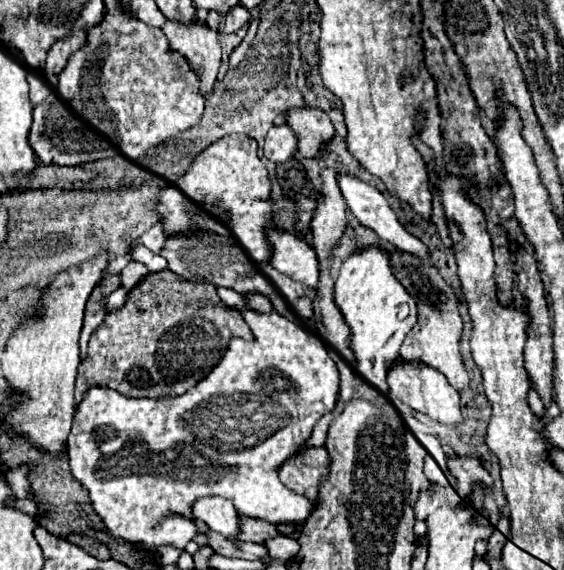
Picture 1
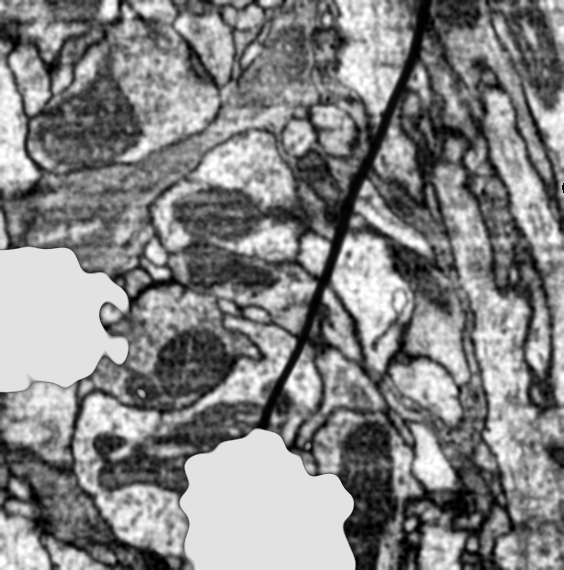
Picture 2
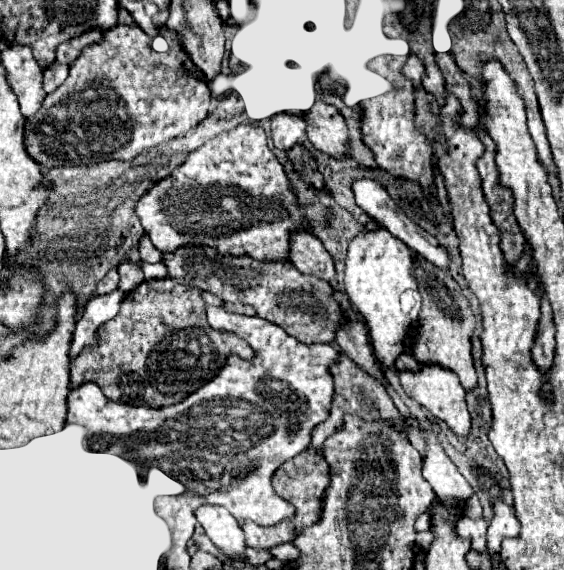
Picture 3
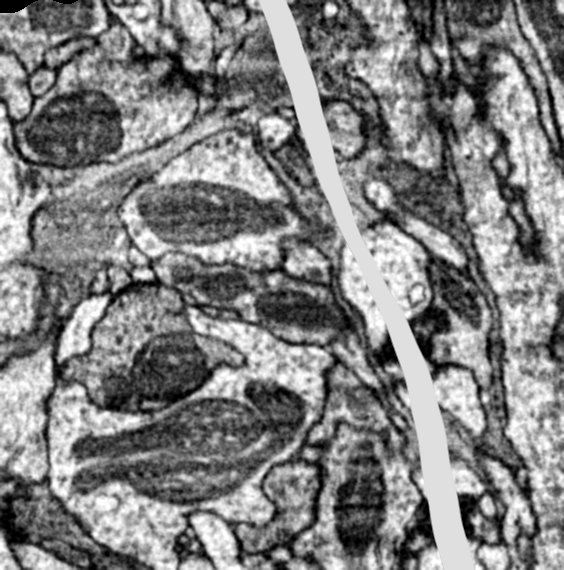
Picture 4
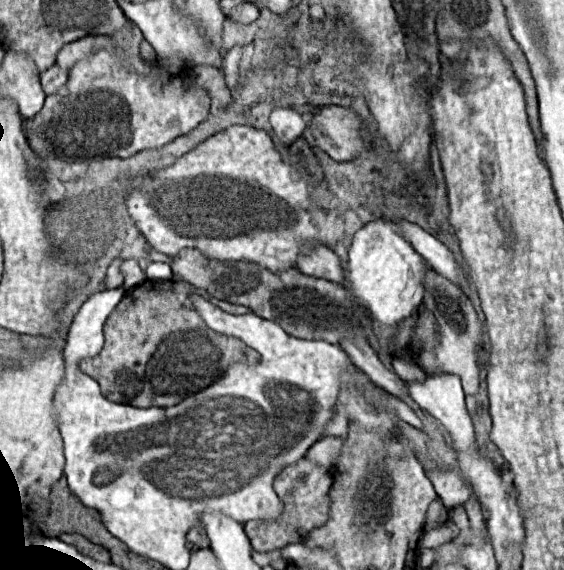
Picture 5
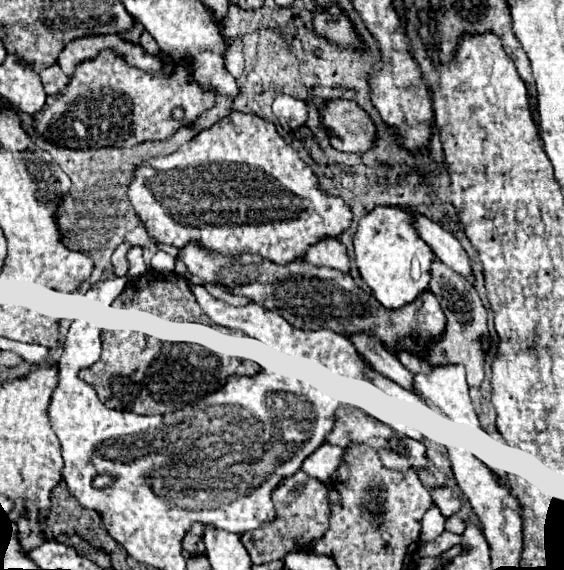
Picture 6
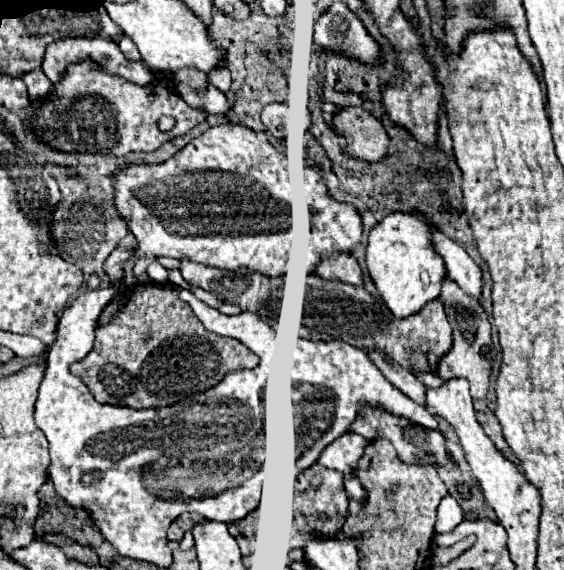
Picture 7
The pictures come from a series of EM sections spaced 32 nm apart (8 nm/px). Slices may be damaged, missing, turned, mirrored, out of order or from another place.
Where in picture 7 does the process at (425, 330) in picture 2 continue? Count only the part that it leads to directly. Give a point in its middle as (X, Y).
(472, 355)

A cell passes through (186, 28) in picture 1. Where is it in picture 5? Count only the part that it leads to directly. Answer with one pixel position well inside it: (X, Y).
(193, 2)

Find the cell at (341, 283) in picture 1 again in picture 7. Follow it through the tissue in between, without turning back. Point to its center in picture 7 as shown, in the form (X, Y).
(407, 272)

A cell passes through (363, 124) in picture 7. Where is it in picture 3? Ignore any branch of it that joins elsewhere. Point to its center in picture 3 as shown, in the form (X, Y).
(326, 129)

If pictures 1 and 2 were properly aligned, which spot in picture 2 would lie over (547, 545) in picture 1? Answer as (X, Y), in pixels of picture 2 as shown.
(544, 540)

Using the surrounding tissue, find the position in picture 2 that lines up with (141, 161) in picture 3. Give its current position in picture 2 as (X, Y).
(148, 164)

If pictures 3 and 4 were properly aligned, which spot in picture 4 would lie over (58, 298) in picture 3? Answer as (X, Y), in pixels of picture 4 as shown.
(49, 301)

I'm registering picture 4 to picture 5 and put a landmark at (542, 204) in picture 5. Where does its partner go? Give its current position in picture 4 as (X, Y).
(557, 199)

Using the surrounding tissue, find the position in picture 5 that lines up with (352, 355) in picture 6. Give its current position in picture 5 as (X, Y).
(348, 366)

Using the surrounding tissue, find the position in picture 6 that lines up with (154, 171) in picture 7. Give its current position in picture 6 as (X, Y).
(163, 160)

